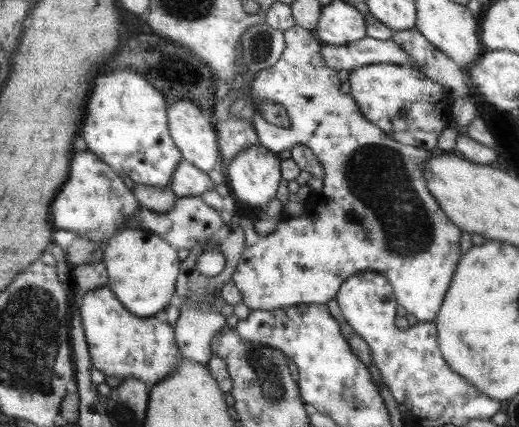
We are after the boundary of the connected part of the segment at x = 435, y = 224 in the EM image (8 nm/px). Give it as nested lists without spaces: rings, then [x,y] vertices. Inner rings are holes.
[[[294,24],[283,31],[283,40],[285,46],[279,58],[250,78],[252,97],[258,101],[258,104],[253,104],[252,128],[257,143],[276,155],[296,145],[308,148],[324,171],[323,186],[320,191],[310,194],[303,214],[286,216],[275,224],[274,231],[269,235],[254,233],[253,223],[248,217],[234,216],[233,222],[239,225],[245,237],[244,250],[231,277],[241,293],[242,302],[249,310],[260,311],[298,304],[325,304],[335,297],[346,278],[370,270],[389,280],[395,302],[400,307],[414,315],[418,322],[432,322],[460,259],[458,245],[462,232],[444,217],[434,196],[428,193],[422,170],[431,157],[430,153],[396,143],[362,117],[352,97],[340,92],[338,70],[324,63],[320,55],[322,43],[314,33]],[[262,101],[272,101],[286,111],[290,123],[288,130],[262,120],[258,112]]]

